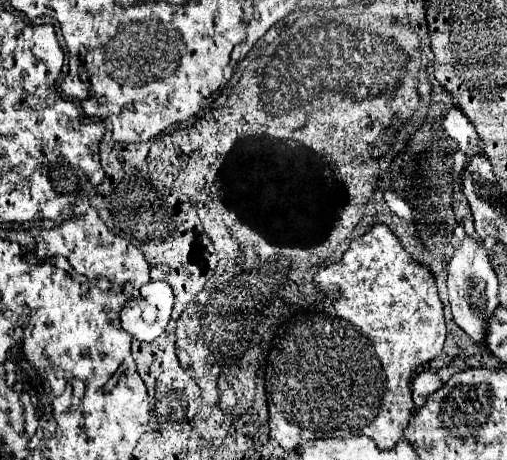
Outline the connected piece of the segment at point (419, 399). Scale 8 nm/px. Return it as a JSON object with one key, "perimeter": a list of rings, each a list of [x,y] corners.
{"perimeter":[[[422,371],[414,377],[412,381],[412,397],[416,407],[422,407],[428,399],[428,395],[432,395],[434,391],[438,391],[442,387],[440,377],[434,371]]]}

